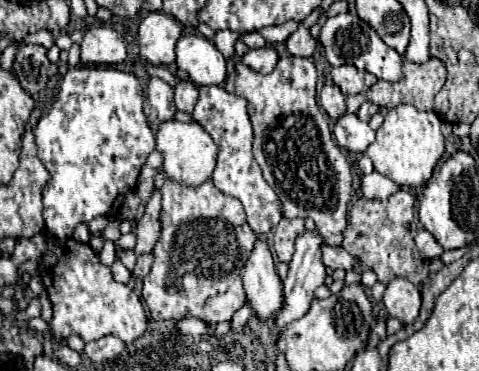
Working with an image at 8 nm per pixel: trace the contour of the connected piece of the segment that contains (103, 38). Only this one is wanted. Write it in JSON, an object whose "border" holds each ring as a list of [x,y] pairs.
{"border":[[[90,27],[80,43],[82,63],[92,65],[116,65],[126,59],[124,37],[112,27]]]}

